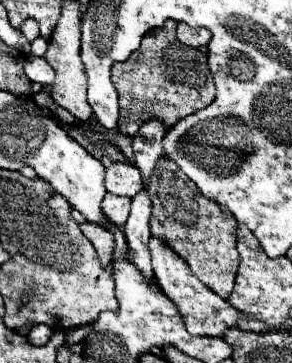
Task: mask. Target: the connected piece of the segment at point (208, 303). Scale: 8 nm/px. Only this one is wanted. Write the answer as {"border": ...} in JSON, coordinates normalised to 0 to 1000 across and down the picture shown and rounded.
{"border":[[[510,661],[510,689],[517,689],[517,716],[524,716],[524,749],[531,766],[551,788],[551,799],[599,832],[613,848],[620,871],[634,876],[640,915],[661,926],[771,926],[777,909],[818,904],[846,915],[928,915],[935,898],[921,898],[901,882],[873,882],[860,871],[825,871],[812,848],[791,848],[791,837],[764,821],[750,821],[729,799],[716,799],[695,777],[682,777],[640,738],[620,705],[606,705],[572,672],[545,661]]]}

